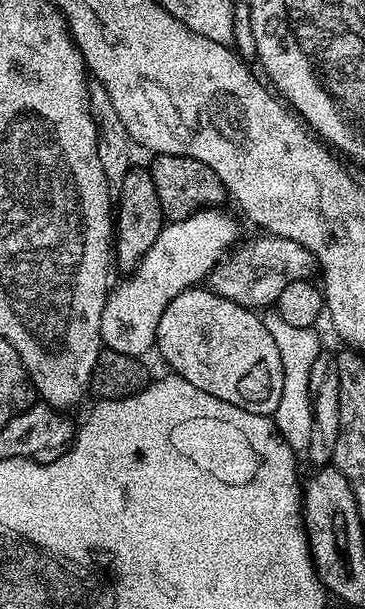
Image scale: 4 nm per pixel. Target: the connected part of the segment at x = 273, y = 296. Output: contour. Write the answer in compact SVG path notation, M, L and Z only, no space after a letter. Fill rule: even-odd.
M260 235L253 245L246 245L242 249L233 248L207 276L206 281L212 292L217 293L222 299L228 299L253 311L264 311L275 306L282 291L286 291L286 287L290 283L309 280L313 276L311 273L315 274L317 269L316 257L310 251L306 251L306 247L293 241L287 241L285 237Z

